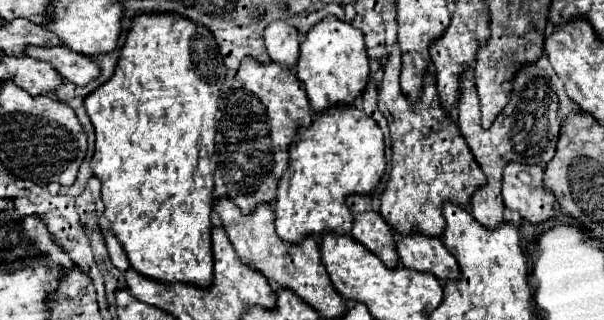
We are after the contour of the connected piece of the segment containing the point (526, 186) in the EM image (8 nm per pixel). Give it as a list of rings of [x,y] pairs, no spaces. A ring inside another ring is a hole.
[[[510,162],[504,168],[502,184],[504,204],[510,210],[518,210],[520,216],[530,224],[546,222],[554,216],[554,194],[544,188],[542,168]]]

